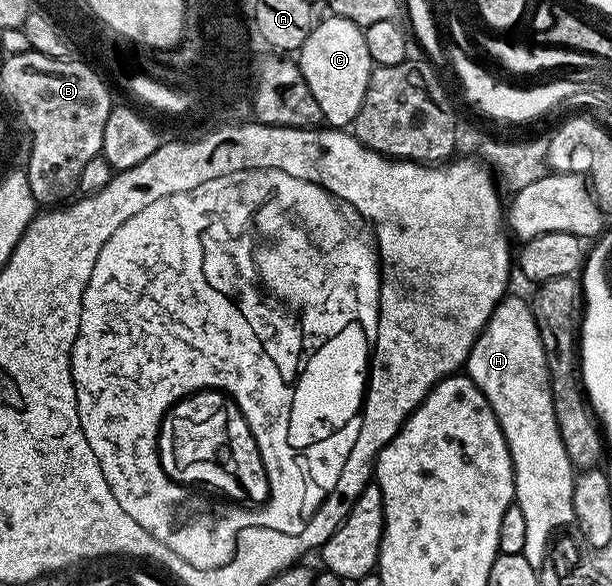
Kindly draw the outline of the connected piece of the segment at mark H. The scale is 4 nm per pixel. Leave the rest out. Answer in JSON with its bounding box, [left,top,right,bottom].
[464,297,576,569]

